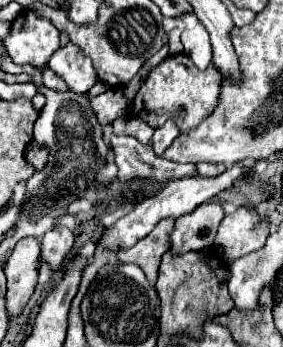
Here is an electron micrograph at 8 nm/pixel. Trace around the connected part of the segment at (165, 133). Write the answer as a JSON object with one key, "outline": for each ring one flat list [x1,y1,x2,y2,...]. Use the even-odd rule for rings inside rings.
{"outline":[[167,121,167,125,155,129,155,135,153,135,153,149,155,149,155,155,157,157,163,157,163,149,167,149,167,145,171,145,171,141,179,135,179,129,175,127,175,121]]}

